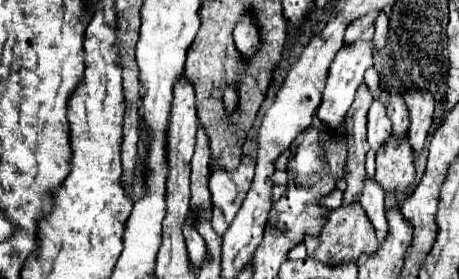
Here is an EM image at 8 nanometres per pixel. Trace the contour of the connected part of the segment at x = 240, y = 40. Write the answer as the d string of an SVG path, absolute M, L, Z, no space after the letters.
M244 16L236 30L234 30L234 42L236 48L240 50L240 54L244 54L244 58L252 58L252 54L258 50L260 46L260 34L258 34L258 26L250 16Z

